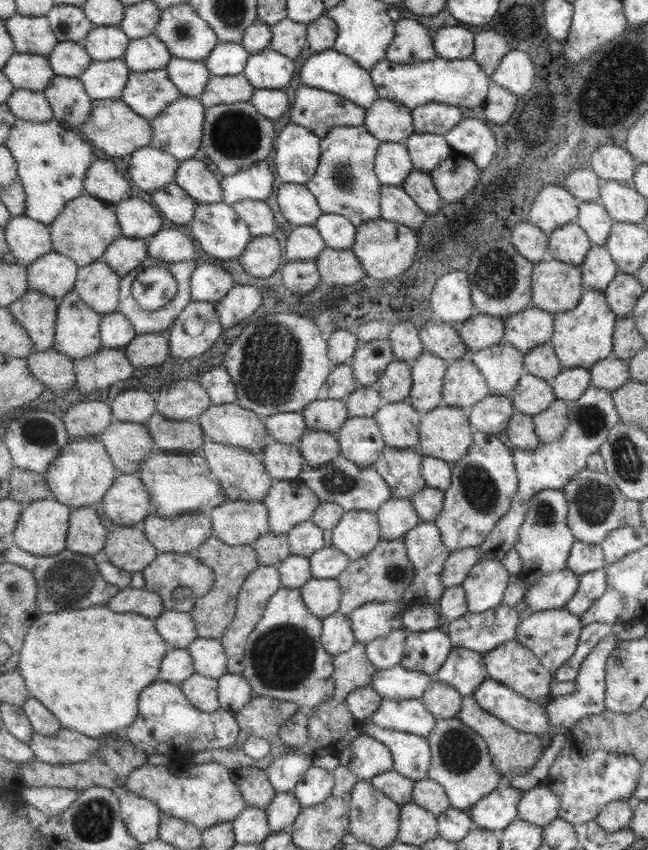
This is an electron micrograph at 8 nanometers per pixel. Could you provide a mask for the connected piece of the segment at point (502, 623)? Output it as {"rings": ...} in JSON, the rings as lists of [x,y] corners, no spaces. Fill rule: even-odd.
{"rings":[[[501,604],[485,612],[469,612],[449,622],[448,634],[454,646],[487,654],[515,641],[522,619],[516,607]]]}

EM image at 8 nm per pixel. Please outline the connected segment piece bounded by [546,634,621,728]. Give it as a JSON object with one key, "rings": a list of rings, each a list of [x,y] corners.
{"rings":[[[611,634],[608,638],[599,643],[597,649],[593,650],[582,664],[579,676],[576,678],[577,690],[573,694],[551,698],[546,710],[550,716],[551,726],[554,728],[572,728],[576,722],[591,714],[601,714],[606,709],[606,664],[609,655],[621,642],[618,634]]]}

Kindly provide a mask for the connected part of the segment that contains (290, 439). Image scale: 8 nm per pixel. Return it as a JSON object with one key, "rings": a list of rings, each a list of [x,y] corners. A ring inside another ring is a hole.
{"rings":[[[279,413],[263,418],[268,434],[275,438],[276,443],[292,445],[301,442],[308,426],[302,413]]]}

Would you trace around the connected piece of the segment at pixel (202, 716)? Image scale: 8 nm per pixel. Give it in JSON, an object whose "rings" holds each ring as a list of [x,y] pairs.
{"rings":[[[155,681],[142,690],[136,721],[125,730],[128,739],[149,754],[165,754],[176,750],[182,742],[189,752],[232,747],[239,740],[242,727],[236,715],[220,708],[217,712],[199,710],[187,698],[178,683]]]}

